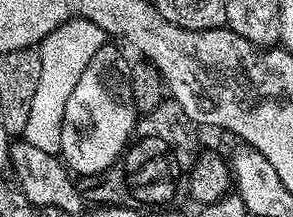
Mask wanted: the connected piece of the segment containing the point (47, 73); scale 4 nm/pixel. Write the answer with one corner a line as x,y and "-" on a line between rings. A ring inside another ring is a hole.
55,34
46,36
38,45
42,57
42,77
38,77
38,89
34,93
34,102
30,104
30,118
26,121
23,142
42,149
42,153
60,155
60,138
62,137
62,121
66,113
66,101
70,101
70,93
74,93
74,85
86,73
86,65
98,49
101,40
96,39
56,39

